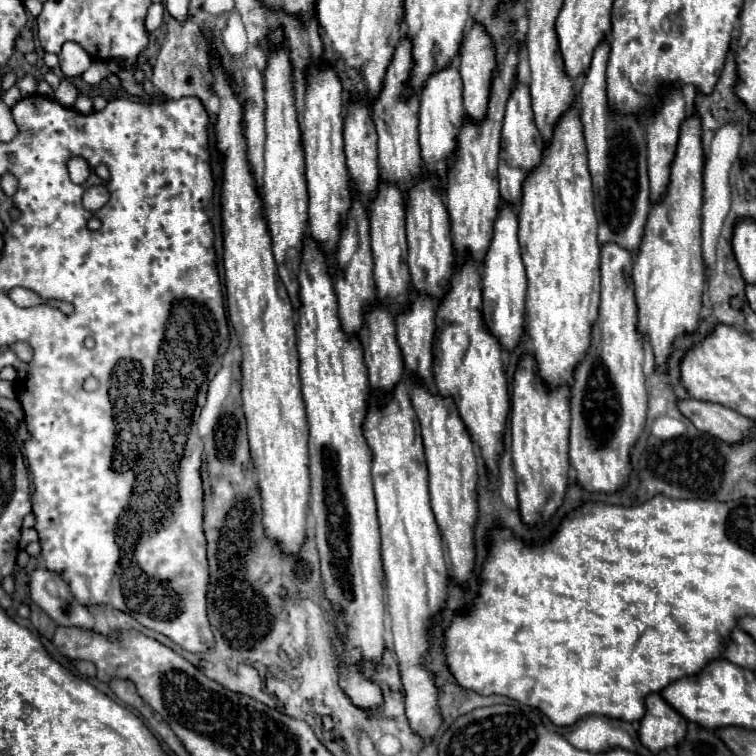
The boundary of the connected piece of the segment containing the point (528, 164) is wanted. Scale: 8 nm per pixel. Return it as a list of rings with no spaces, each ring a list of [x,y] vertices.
[[[517,78],[513,84],[513,90],[509,94],[507,106],[505,106],[505,120],[503,120],[503,130],[501,130],[499,186],[501,186],[501,198],[505,202],[511,202],[517,206],[517,200],[521,198],[521,184],[523,184],[527,172],[531,172],[531,168],[535,168],[541,162],[543,146],[545,146],[545,142],[543,142],[543,138],[535,126],[535,120],[533,120],[529,86]]]

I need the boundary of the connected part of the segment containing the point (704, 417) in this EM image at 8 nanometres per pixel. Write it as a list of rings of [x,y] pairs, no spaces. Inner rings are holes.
[[[685,398],[685,400],[677,400],[677,408],[699,430],[709,432],[711,436],[721,438],[723,442],[729,442],[729,444],[741,442],[743,436],[753,426],[753,420],[737,414],[731,408],[715,404],[715,402],[703,402],[703,400],[695,400],[695,398]]]

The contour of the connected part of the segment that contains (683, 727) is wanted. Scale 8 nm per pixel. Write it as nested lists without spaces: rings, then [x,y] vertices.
[[[657,692],[645,698],[645,714],[639,724],[639,740],[653,754],[665,746],[675,746],[687,732],[687,720],[675,712]]]

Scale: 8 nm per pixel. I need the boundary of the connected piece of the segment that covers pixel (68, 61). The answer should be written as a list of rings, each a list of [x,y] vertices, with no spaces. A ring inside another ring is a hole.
[[[65,42],[59,52],[59,64],[67,78],[81,76],[91,66],[91,56],[77,42]]]

